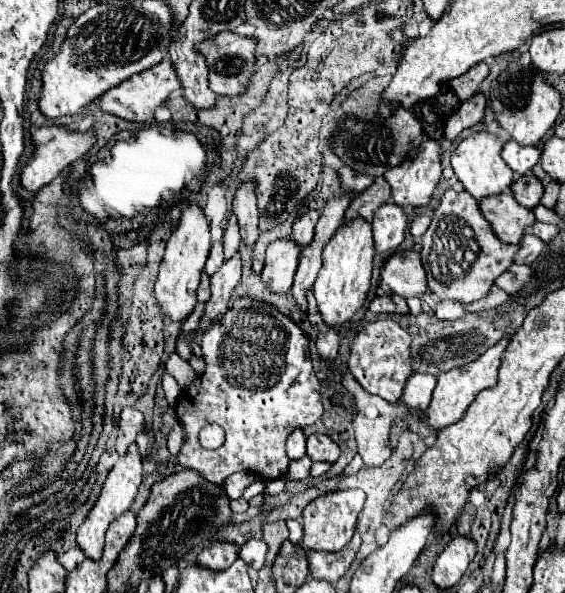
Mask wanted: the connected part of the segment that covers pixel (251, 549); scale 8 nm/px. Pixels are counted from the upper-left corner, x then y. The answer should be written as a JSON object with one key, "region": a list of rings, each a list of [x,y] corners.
{"region":[[[250,539],[250,541],[246,541],[242,547],[240,547],[240,551],[238,551],[238,557],[240,559],[244,559],[250,567],[254,567],[256,571],[264,565],[264,557],[266,557],[266,545],[264,545],[264,541],[258,541],[258,539]]]}

